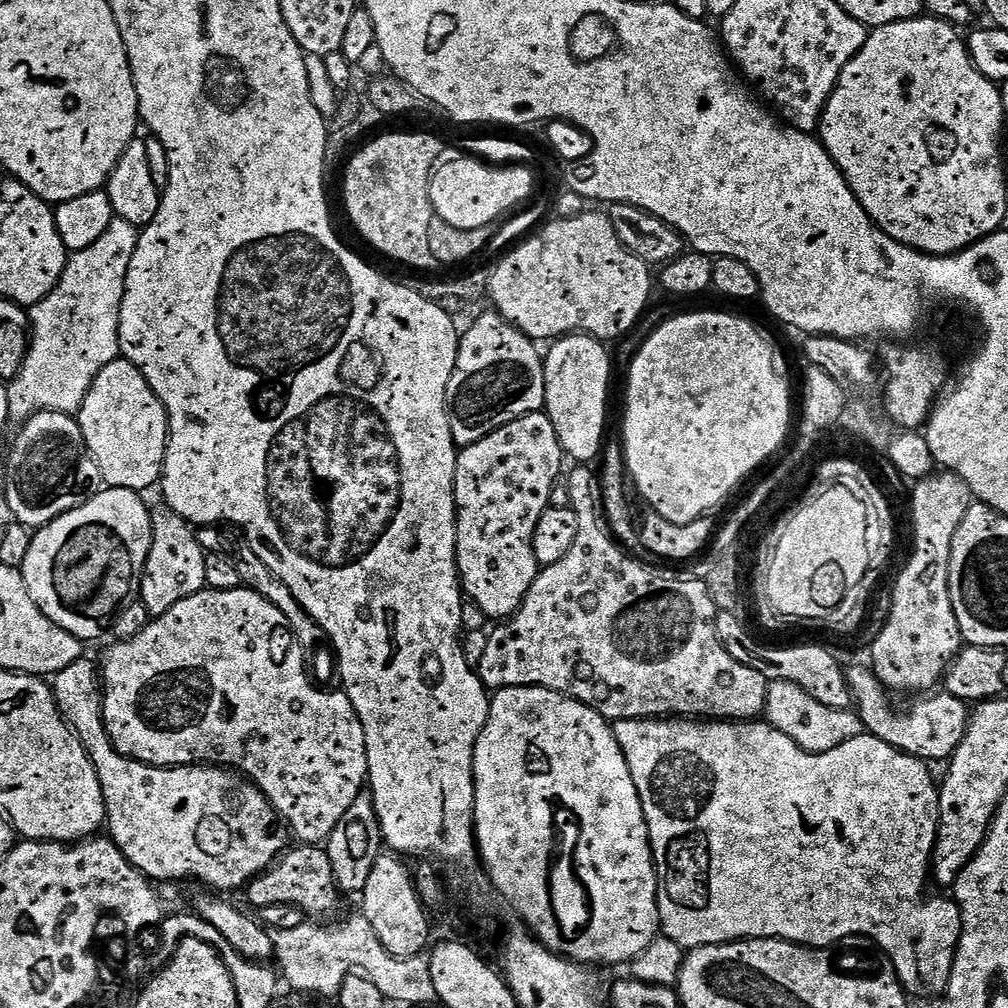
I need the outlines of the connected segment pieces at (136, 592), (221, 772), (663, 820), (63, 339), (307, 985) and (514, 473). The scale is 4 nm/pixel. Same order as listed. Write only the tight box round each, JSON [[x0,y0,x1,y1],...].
[[22,487,152,642],[50,658,290,894],[614,718,960,997],[7,218,140,425],[268,914,437,1004],[454,410,566,618]]

